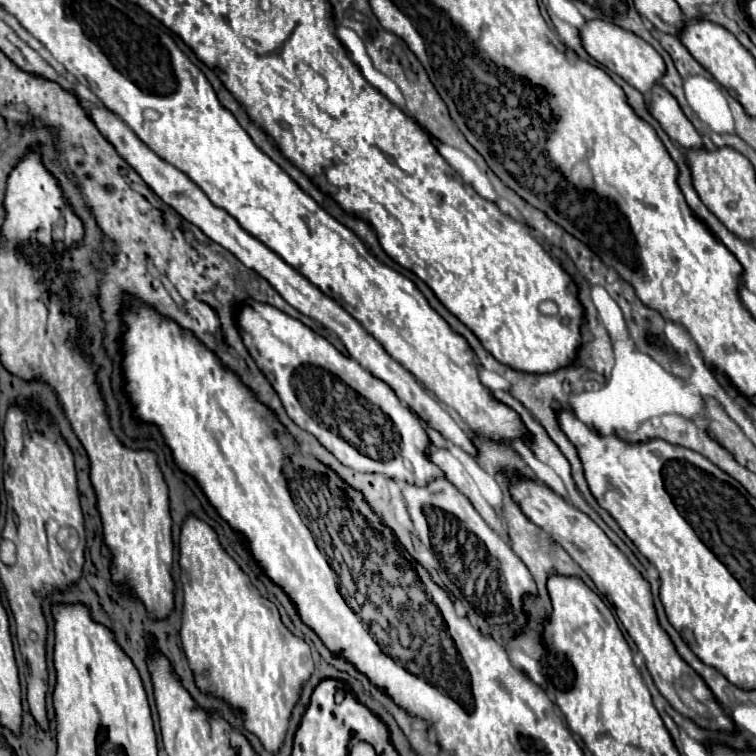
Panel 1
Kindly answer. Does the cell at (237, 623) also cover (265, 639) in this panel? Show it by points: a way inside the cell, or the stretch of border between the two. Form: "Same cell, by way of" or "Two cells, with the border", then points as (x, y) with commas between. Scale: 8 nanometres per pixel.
Same cell, by way of (252, 628)

